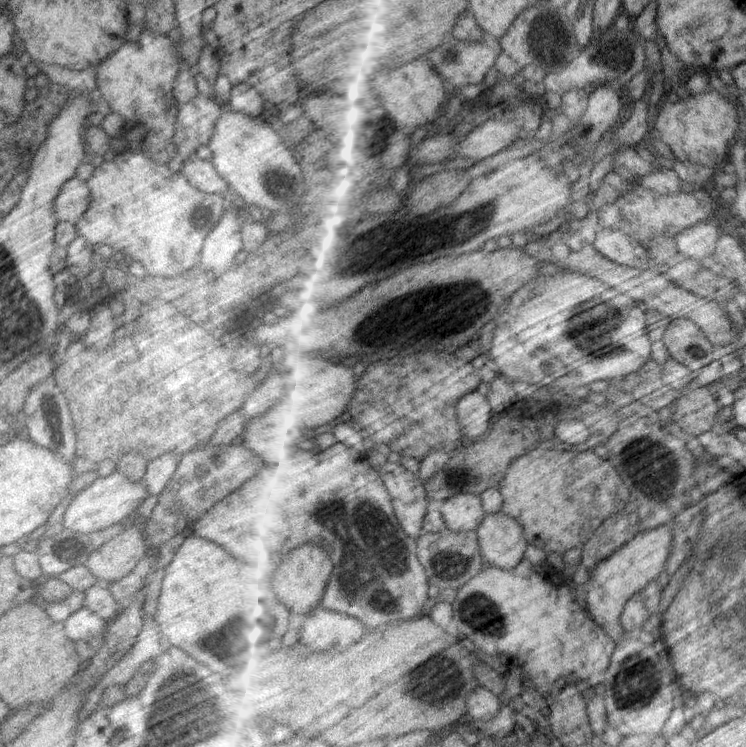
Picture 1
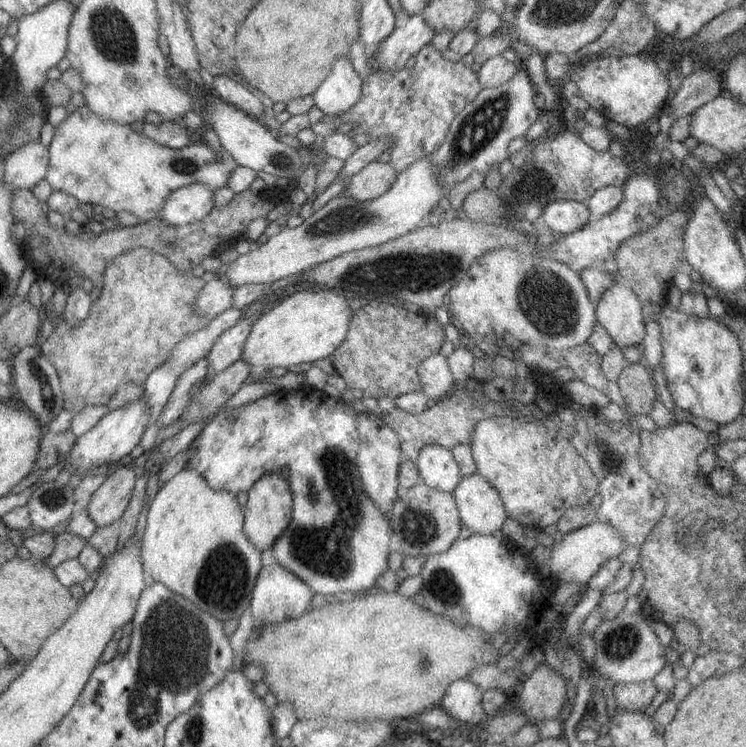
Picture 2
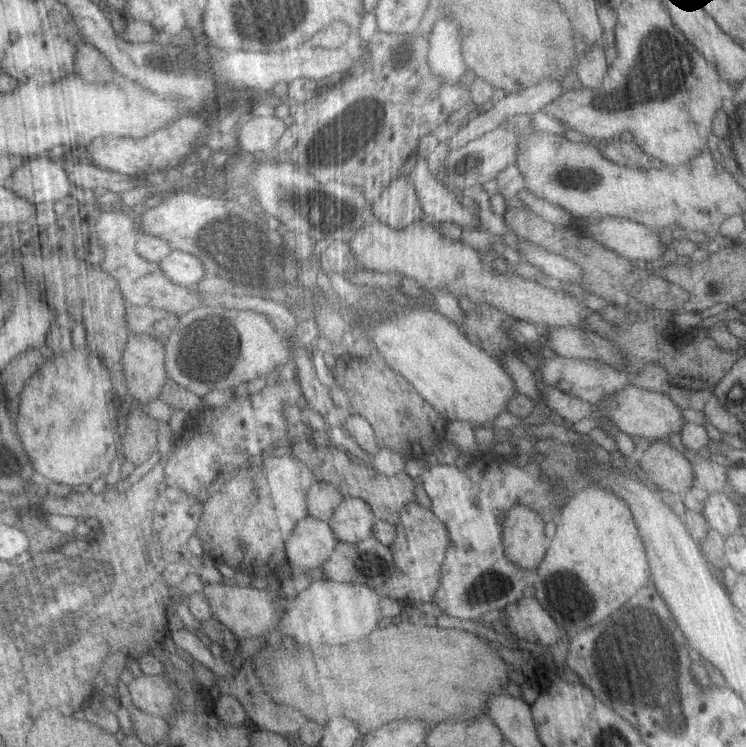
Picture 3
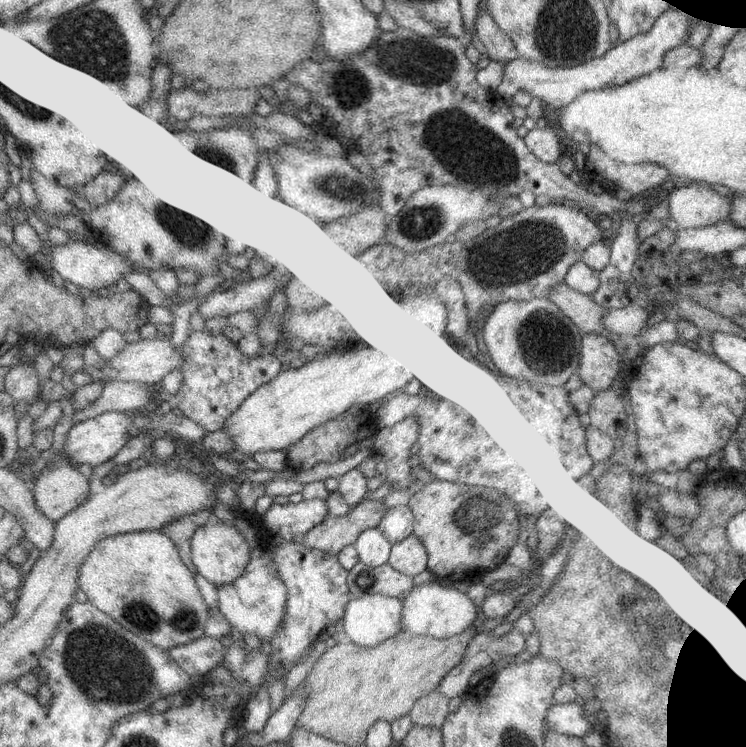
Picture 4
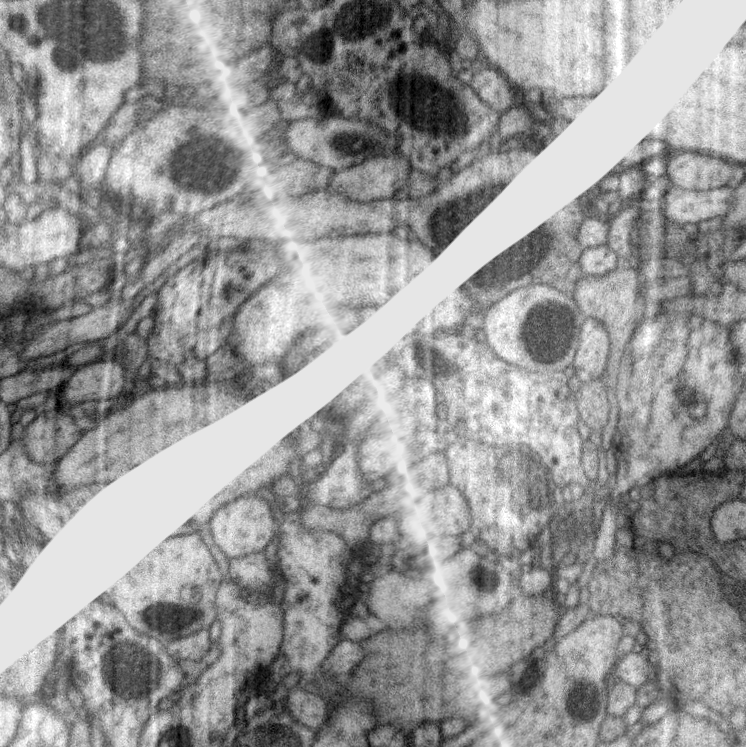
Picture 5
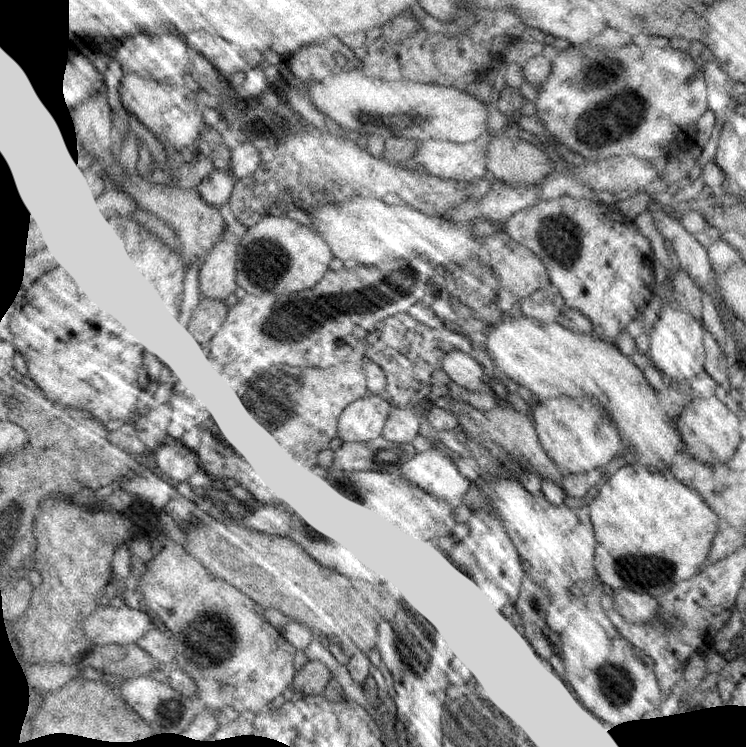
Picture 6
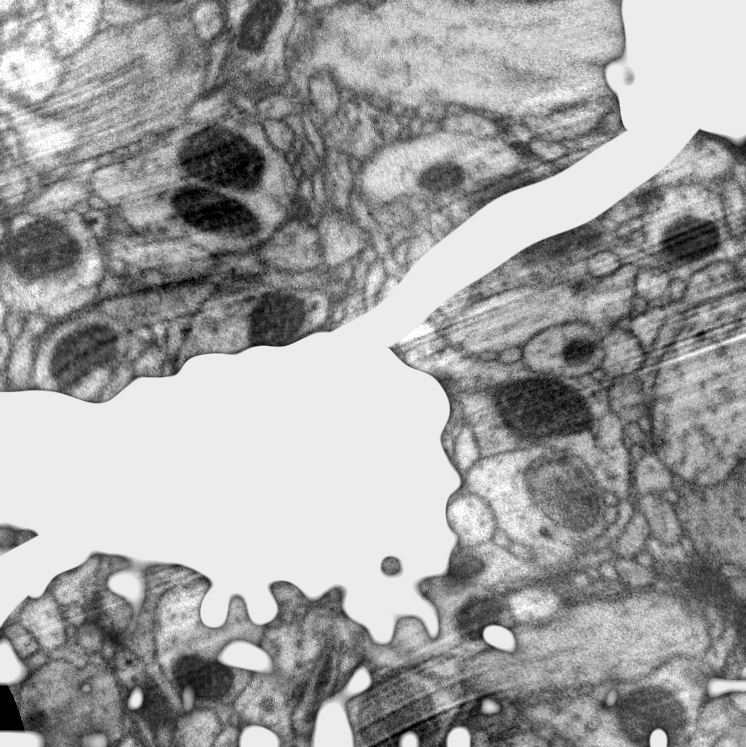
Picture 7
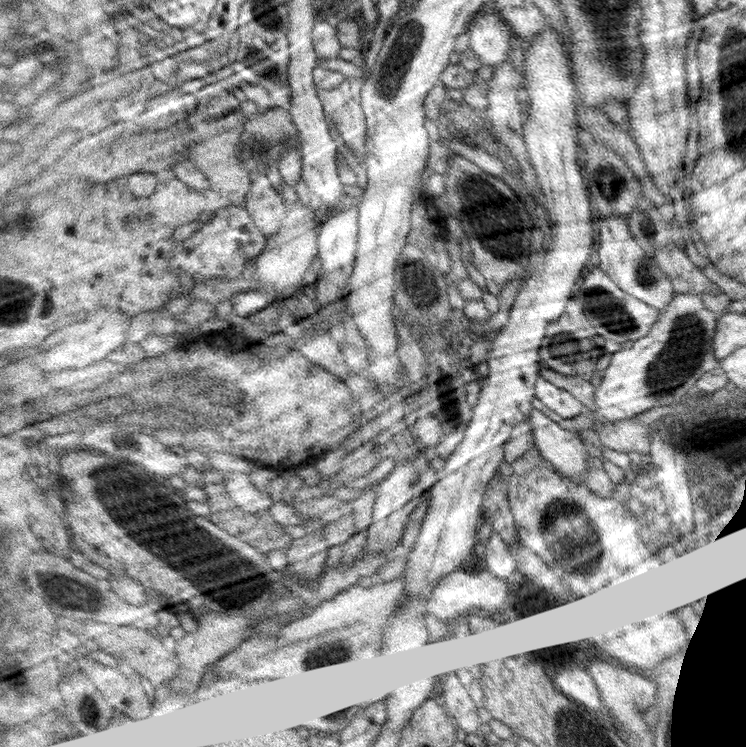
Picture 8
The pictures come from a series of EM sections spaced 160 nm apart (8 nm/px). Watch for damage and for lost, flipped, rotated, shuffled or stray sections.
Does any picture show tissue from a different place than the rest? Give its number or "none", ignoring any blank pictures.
8

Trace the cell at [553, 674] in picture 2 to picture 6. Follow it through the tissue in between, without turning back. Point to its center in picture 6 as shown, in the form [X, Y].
[314, 678]

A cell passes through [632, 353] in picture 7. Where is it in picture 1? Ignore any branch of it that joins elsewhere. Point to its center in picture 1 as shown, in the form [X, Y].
[688, 346]

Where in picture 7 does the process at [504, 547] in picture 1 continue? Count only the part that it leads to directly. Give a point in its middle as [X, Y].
[469, 521]

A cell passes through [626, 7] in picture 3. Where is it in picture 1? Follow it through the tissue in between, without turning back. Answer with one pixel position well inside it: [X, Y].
[137, 83]

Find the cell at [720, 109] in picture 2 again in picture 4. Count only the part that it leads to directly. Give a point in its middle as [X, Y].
[693, 206]

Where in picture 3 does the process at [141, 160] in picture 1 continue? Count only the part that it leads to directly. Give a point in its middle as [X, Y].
[699, 197]

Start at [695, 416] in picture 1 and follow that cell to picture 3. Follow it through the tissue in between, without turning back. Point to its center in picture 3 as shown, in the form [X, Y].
[140, 440]

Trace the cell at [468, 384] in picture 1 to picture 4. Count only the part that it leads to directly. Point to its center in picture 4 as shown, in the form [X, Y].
[326, 442]

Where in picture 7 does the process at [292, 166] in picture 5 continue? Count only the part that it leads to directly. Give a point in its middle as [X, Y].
[299, 247]

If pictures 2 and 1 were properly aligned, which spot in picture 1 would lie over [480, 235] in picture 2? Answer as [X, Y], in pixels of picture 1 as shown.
[535, 269]

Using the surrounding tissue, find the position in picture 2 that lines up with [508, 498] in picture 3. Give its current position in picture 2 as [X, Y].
[280, 441]

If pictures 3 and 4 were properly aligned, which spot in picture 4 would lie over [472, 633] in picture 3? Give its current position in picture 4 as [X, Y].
[279, 667]

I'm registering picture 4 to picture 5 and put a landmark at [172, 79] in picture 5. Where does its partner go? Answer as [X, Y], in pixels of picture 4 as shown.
[164, 90]

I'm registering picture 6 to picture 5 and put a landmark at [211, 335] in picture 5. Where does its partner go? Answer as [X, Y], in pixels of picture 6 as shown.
[571, 287]

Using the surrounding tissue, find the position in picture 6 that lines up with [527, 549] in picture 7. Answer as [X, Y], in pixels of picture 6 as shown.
[309, 450]

